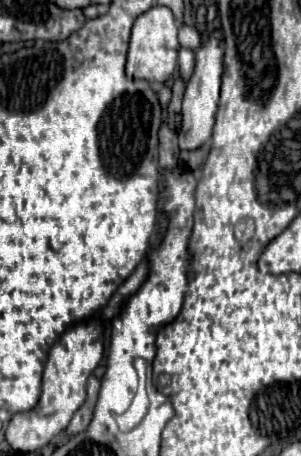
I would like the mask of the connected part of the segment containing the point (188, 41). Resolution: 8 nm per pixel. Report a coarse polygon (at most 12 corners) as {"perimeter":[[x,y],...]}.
{"perimeter":[[182,24],[178,30],[180,46],[196,50],[200,36],[194,28]]}

